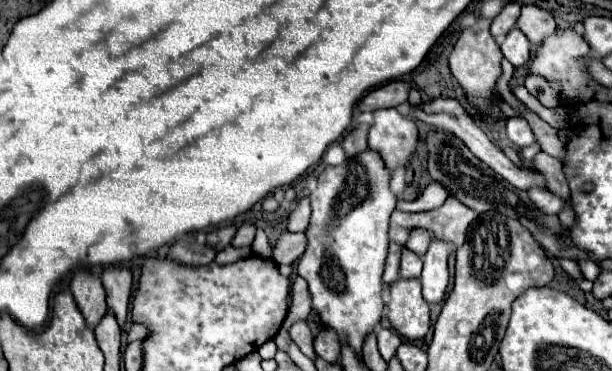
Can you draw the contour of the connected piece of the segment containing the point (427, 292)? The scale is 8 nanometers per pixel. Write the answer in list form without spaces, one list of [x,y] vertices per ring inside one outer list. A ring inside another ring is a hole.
[[[432,240],[428,252],[424,254],[424,270],[420,276],[422,296],[428,304],[436,304],[444,298],[448,286],[448,246],[442,240]]]

